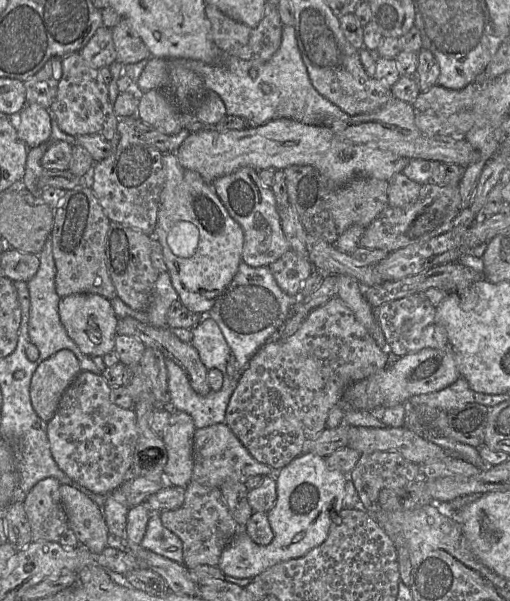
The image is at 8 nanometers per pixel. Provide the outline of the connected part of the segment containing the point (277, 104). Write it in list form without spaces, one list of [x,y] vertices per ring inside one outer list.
[[[291,25],[283,26],[281,45],[267,61],[242,60],[224,53],[221,61],[216,64],[182,58],[150,57],[137,81],[140,92],[169,88],[169,70],[176,66],[183,66],[200,76],[205,90],[214,91],[221,98],[226,115],[243,118],[248,127],[258,127],[277,119],[292,119],[305,125],[322,125],[326,117],[334,116],[340,120],[350,118],[350,115],[321,96],[312,86],[297,45],[294,26]]]

